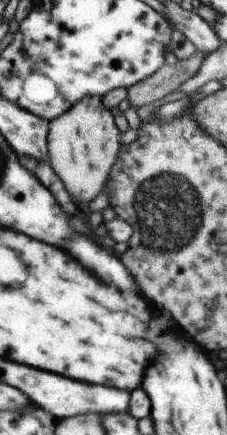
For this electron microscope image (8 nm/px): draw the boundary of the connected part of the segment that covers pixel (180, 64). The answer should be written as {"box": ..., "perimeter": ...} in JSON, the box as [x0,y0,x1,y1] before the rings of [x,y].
{"box":[125,50,205,109],"perimeter":[[[195,50],[191,57],[176,59],[173,64],[162,65],[149,77],[126,88],[125,99],[130,102],[129,106],[137,109],[143,104],[160,100],[166,94],[178,89],[184,81],[196,74],[205,56],[203,52]]]}

